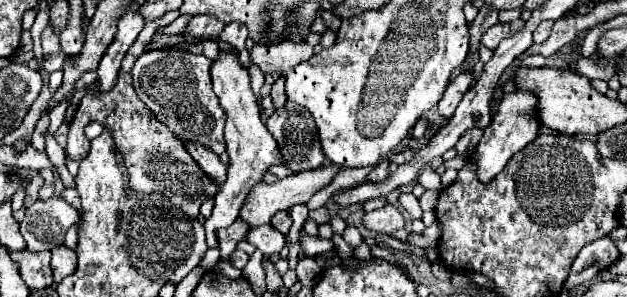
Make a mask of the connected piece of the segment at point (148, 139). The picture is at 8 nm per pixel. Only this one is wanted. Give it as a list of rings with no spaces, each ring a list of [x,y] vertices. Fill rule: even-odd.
[[[120,71],[118,81],[110,91],[100,91],[96,81],[88,85],[86,95],[82,97],[72,121],[68,123],[70,125],[68,145],[66,145],[68,159],[82,161],[88,155],[90,141],[84,135],[84,129],[92,121],[98,121],[114,137],[114,143],[118,145],[118,151],[122,153],[130,175],[128,181],[130,191],[136,193],[160,191],[164,197],[174,201],[174,205],[180,205],[180,209],[186,211],[190,217],[198,217],[200,205],[206,199],[212,199],[220,191],[220,185],[200,169],[200,165],[190,157],[182,141],[162,121],[158,121],[156,115],[150,109],[146,109],[146,105],[138,99],[132,87],[130,73]]]

